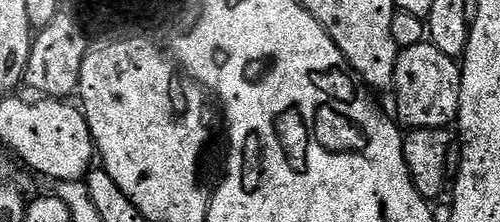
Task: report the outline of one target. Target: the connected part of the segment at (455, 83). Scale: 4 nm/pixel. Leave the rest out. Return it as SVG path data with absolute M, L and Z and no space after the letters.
M423 42L401 49L396 58L392 95L398 103L396 120L403 129L445 128L457 121L460 110L462 69L455 57L444 54L434 44Z

